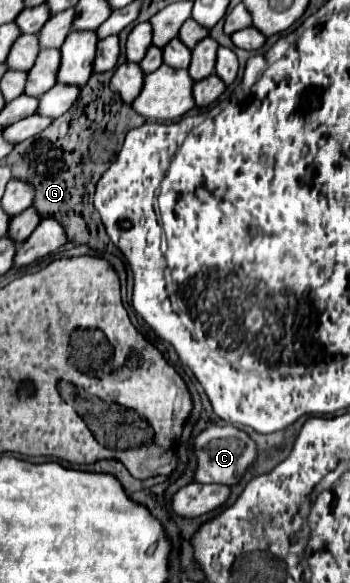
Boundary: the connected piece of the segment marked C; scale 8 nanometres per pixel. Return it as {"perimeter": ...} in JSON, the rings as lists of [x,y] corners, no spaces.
{"perimeter":[[[208,425],[196,437],[192,437],[192,447],[196,451],[196,483],[224,483],[234,485],[240,481],[248,465],[256,459],[254,441],[234,425]]]}

